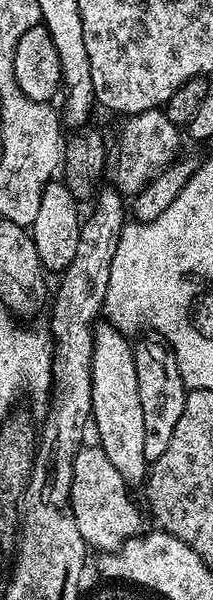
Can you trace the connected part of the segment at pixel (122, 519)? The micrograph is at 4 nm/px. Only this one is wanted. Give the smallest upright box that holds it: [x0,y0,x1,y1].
[71,445,144,553]

